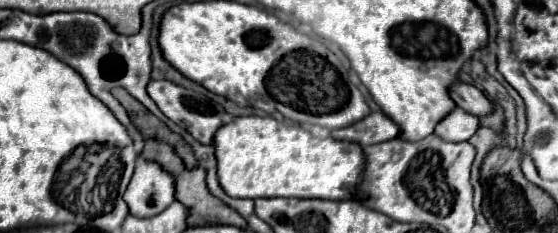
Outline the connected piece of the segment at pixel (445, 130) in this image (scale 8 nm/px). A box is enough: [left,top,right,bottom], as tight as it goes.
[434,107,480,143]

